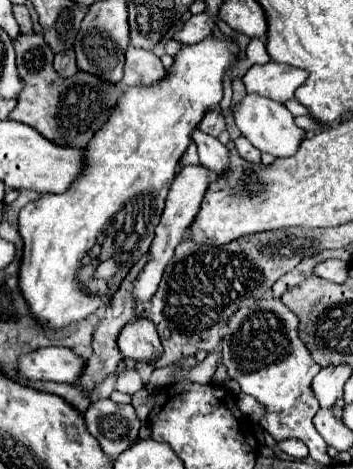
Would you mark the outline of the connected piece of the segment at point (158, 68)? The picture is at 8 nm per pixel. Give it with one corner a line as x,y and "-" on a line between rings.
133,44
127,46
125,52
125,76
123,76
123,84
125,86
133,86
133,84
153,84
157,80
161,80
161,76
165,76
165,68
161,64
161,60
145,48
135,48

